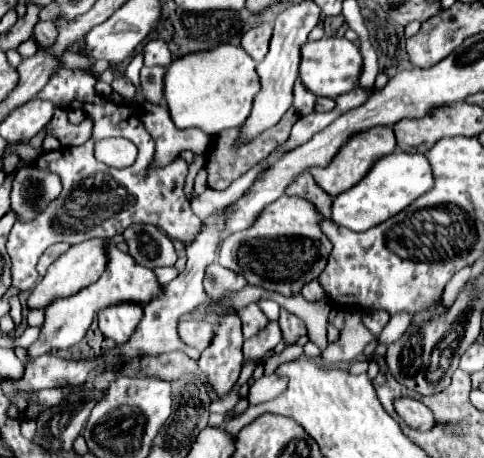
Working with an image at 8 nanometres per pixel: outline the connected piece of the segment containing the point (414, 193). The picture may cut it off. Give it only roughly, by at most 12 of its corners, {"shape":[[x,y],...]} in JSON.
{"shape":[[394,151],[334,197],[332,221],[366,231],[432,187],[424,155]]}

